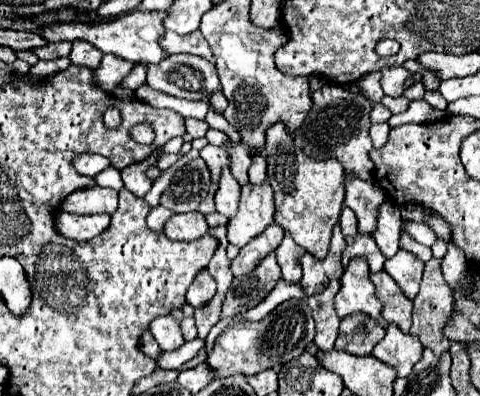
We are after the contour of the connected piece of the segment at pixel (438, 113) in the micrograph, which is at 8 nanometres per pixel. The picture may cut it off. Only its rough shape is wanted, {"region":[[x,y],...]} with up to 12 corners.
{"region":[[415,100],[403,114],[391,116],[391,128],[405,122],[433,122],[443,118],[443,110],[429,108]]}

